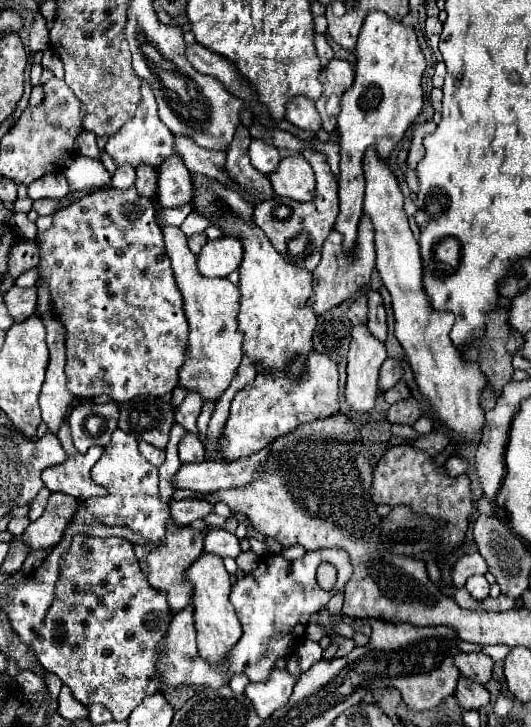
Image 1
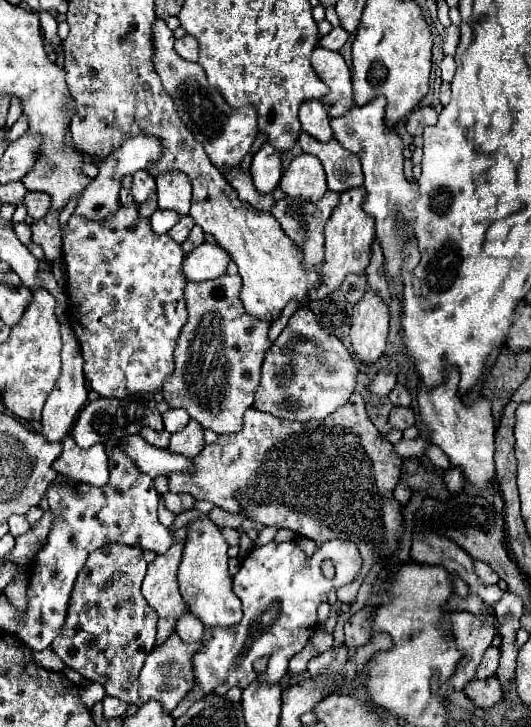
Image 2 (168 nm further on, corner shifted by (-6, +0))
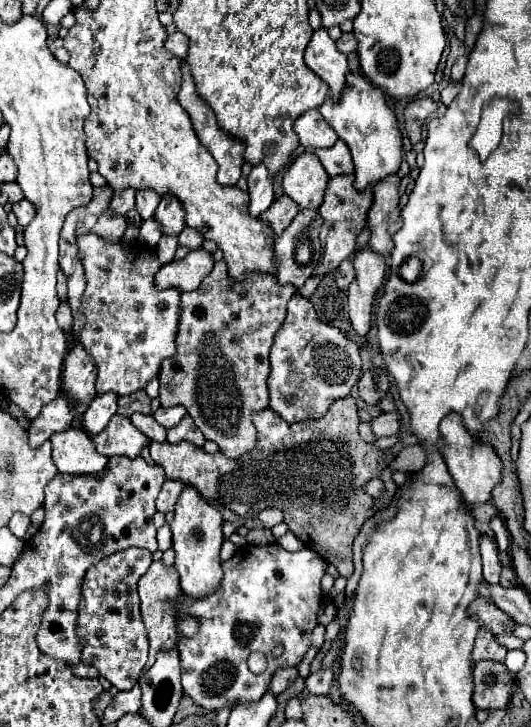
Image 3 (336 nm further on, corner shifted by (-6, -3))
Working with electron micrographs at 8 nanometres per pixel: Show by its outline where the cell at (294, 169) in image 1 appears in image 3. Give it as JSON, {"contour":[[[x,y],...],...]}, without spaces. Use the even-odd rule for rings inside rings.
{"contour":[[[306,151],[294,159],[290,169],[284,175],[284,193],[298,203],[300,209],[318,209],[324,201],[328,175],[320,159]]]}

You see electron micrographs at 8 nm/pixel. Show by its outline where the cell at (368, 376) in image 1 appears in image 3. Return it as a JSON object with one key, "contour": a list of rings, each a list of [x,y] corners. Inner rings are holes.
{"contour":[[[362,249],[354,257],[356,279],[348,287],[348,305],[350,305],[350,323],[360,337],[366,337],[372,327],[372,315],[376,307],[378,291],[384,285],[386,259],[372,253],[370,249]]]}

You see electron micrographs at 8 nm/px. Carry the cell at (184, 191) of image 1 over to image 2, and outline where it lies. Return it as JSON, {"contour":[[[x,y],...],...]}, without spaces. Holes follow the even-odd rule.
{"contour":[[[166,172],[156,178],[158,190],[158,208],[174,210],[178,216],[186,216],[190,210],[192,184],[184,176],[184,172]]]}

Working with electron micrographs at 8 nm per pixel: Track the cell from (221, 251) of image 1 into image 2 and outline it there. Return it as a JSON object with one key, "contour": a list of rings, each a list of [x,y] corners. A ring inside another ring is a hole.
{"contour":[[[204,242],[194,252],[190,252],[182,262],[182,274],[190,282],[204,282],[218,278],[226,272],[230,262],[228,252],[224,252],[218,244]]]}

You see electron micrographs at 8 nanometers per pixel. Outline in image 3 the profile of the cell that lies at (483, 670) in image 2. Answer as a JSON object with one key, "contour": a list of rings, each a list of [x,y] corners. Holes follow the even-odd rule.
{"contour":[[[480,629],[478,631],[478,637],[476,637],[476,643],[474,643],[474,651],[472,651],[472,661],[478,663],[478,661],[504,661],[508,649],[498,645],[498,641],[494,639],[494,635],[486,629]]]}

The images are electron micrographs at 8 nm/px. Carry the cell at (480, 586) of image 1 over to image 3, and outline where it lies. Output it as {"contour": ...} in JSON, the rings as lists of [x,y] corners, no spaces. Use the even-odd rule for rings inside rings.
{"contour":[[[482,537],[480,541],[480,553],[482,553],[482,567],[484,567],[484,579],[488,583],[498,583],[500,579],[500,561],[498,561],[498,549],[496,543],[488,537]]]}

